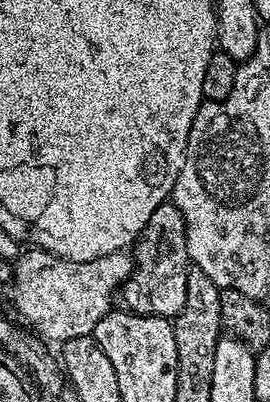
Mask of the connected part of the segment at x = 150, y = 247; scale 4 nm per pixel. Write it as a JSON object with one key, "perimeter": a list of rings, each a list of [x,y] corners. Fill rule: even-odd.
{"perimeter":[[[167,200],[152,212],[148,224],[132,247],[134,271],[122,285],[120,302],[132,314],[147,314],[171,320],[182,313],[188,296],[188,272],[192,263],[188,256],[188,236],[184,216],[173,200]]]}

